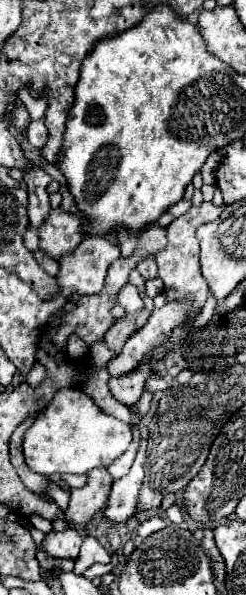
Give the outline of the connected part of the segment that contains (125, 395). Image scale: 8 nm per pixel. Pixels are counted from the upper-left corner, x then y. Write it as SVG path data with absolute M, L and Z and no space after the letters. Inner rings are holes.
M139 365L139 367L135 367L135 371L131 371L127 375L111 377L109 389L117 401L121 401L123 405L131 405L141 397L145 381L149 375L151 375L151 367Z

